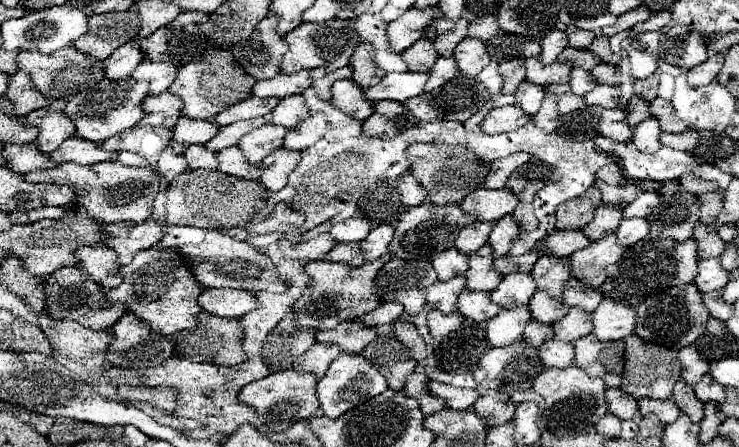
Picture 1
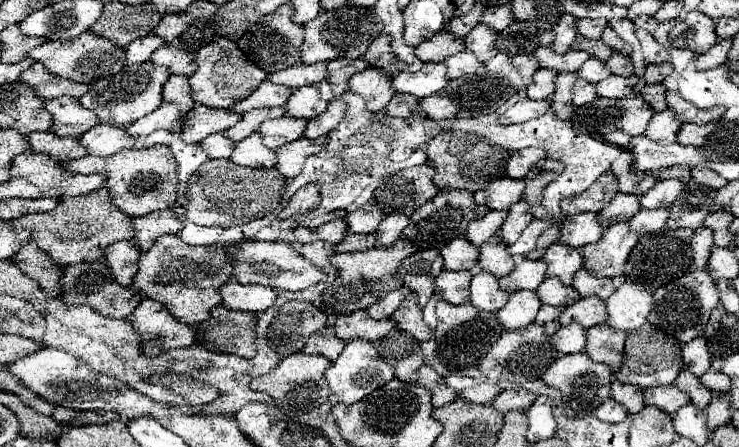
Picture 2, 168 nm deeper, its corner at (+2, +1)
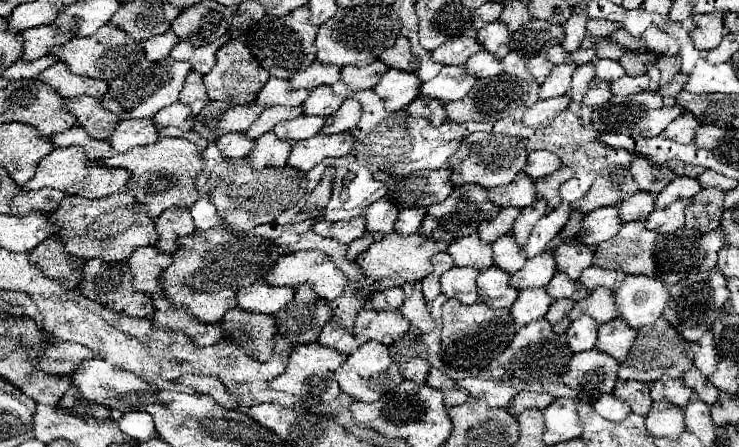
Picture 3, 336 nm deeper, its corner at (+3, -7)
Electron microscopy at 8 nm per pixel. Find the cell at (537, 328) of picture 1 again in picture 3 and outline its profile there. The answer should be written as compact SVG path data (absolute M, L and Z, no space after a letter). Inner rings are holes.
M554 301L554 303L550 305L548 313L546 313L546 321L548 321L550 325L560 323L560 321L570 313L570 309L572 309L572 307L574 307L574 303L572 303L572 301Z

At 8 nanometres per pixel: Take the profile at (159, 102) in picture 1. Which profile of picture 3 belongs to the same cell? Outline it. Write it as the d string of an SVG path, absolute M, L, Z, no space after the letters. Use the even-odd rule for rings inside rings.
M190 73L190 75L186 77L184 89L182 89L182 93L180 93L180 101L192 109L192 115L198 115L200 109L208 103L206 89L204 89L202 77L200 77L198 73Z

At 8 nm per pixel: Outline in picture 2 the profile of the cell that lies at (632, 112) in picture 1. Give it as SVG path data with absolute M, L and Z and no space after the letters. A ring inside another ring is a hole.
M651 83L651 85L645 85L643 91L641 91L643 99L645 99L655 111L663 111L663 109L669 107L667 101L665 101L665 93L667 93L667 89L665 89L663 83Z

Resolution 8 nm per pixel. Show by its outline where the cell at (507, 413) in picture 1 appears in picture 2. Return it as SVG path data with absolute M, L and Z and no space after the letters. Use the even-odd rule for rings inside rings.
M503 391L497 395L497 399L491 405L501 413L523 411L523 409L529 409L529 405L533 405L535 399L537 395L531 391Z

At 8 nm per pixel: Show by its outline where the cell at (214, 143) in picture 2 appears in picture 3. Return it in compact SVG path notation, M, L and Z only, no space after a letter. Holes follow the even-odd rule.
M226 133L224 137L220 137L216 141L216 147L220 149L224 159L238 159L238 157L246 157L252 149L254 141L246 141L244 133Z

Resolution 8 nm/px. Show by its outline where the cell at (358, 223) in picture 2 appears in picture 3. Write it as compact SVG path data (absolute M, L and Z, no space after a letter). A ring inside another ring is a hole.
M388 195L382 197L380 201L376 201L364 209L366 231L368 233L382 233L382 235L392 233L398 213L400 213L398 209L392 209L392 201L388 201Z

